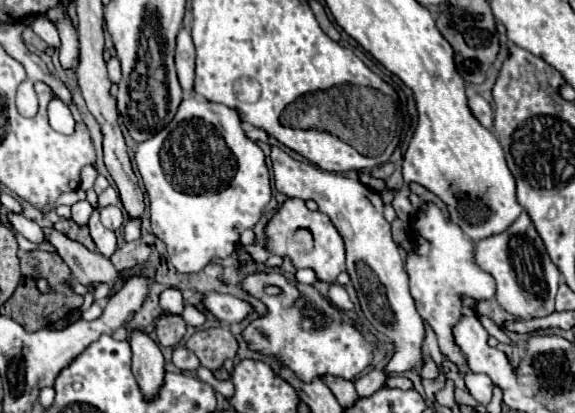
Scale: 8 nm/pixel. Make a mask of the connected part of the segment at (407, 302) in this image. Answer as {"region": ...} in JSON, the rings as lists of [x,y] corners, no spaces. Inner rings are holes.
{"region":[[[271,149],[275,189],[283,191],[287,197],[299,197],[303,201],[313,199],[319,211],[329,215],[331,223],[337,227],[347,249],[347,273],[357,291],[361,311],[365,319],[383,333],[393,343],[393,355],[385,369],[373,369],[365,377],[355,381],[355,389],[361,397],[371,395],[385,385],[387,377],[399,375],[411,369],[423,367],[423,341],[425,323],[417,313],[415,301],[409,293],[409,281],[405,273],[405,263],[399,255],[399,247],[391,239],[391,225],[383,219],[383,201],[379,193],[367,189],[361,181],[343,177],[339,173],[329,173],[317,165],[301,163],[287,155],[283,149]]]}

